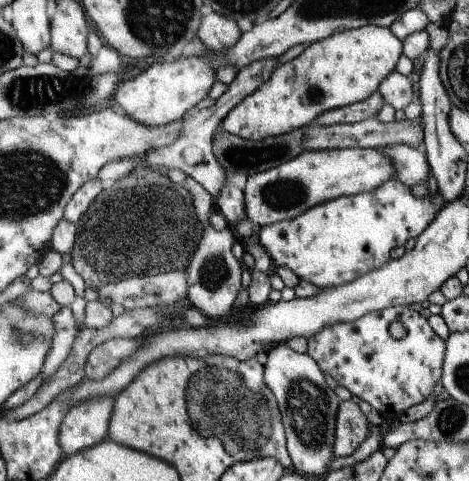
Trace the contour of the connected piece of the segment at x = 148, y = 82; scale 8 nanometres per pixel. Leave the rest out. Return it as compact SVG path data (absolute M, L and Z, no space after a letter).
M166 56L163 61L149 66L131 80L118 82L112 105L137 124L149 128L167 125L181 120L194 110L195 104L206 98L206 93L215 82L215 74L205 57L190 56L172 60Z

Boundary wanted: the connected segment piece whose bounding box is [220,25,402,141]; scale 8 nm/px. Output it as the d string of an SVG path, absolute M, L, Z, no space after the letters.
M374 25L361 26L357 29L348 29L331 34L323 40L317 40L305 47L305 50L293 60L276 66L271 77L259 86L249 96L245 96L220 124L220 128L228 134L243 138L243 140L263 140L287 134L291 130L303 129L313 124L319 114L327 110L342 108L349 104L369 98L383 78L390 74L402 55L402 42L399 41L388 27Z

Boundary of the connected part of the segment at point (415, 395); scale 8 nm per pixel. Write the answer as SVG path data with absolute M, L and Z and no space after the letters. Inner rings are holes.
M397 305L363 314L349 322L322 326L306 338L306 352L318 369L333 378L350 394L375 408L384 420L397 419L402 413L423 402L442 373L444 340L433 332L427 319L407 305ZM399 322L405 329L402 338L389 335L389 324Z

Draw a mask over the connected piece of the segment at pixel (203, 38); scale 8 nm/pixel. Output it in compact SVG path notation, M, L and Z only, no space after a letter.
M208 9L205 10L196 32L196 38L215 53L234 46L241 35L237 22Z

